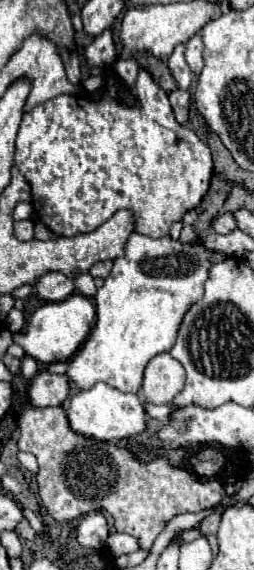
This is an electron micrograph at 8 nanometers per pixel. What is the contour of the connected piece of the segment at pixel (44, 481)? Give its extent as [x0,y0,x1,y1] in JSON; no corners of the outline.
[18,406,224,550]

